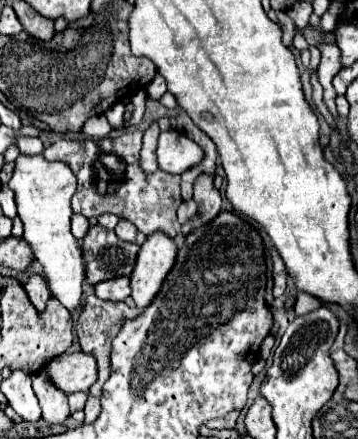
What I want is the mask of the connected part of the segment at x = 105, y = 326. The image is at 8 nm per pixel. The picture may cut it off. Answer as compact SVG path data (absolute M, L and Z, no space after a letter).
M96 295L86 297L82 311L80 311L80 319L76 325L76 335L80 341L80 347L84 353L90 353L96 357L98 361L98 381L96 385L90 389L90 395L100 397L102 395L102 385L106 383L108 375L110 375L110 349L112 349L112 339L114 335L118 335L118 331L122 329L122 323L128 319L138 317L138 309L130 309L126 303L110 303L110 301L102 301Z

